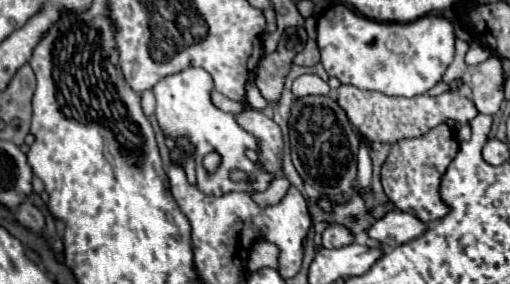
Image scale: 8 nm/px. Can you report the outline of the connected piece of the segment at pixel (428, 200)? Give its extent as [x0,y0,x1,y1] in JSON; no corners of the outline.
[380,124,458,224]

